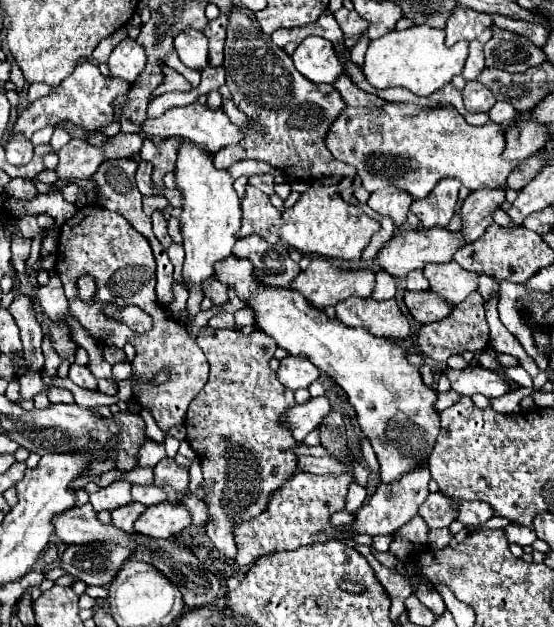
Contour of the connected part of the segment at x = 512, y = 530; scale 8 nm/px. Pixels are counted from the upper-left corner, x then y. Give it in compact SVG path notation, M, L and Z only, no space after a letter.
M510 523L508 527L504 527L502 529L504 533L506 533L506 539L510 541L510 543L518 543L518 545L532 545L538 537L536 537L536 533L534 533L534 527L532 525L514 525L514 523Z

